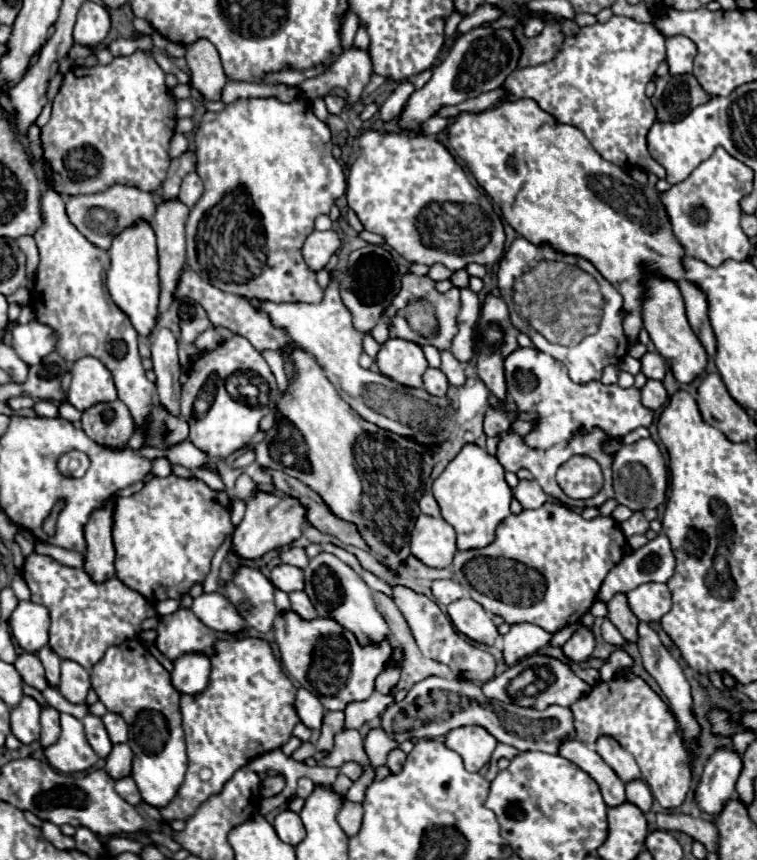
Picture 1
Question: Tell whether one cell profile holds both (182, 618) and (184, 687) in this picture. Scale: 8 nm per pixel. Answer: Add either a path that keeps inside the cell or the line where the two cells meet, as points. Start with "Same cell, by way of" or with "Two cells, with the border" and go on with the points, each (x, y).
Two cells, with the border (173, 663), (174, 660), (177, 659), (177, 657), (180, 657), (185, 653), (192, 653), (195, 651), (205, 653), (205, 655), (210, 656)

